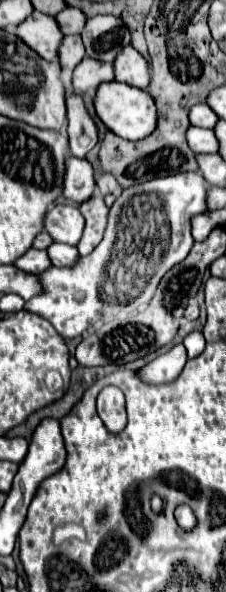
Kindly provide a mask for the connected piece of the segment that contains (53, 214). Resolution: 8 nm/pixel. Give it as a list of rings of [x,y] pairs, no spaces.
[[[56,204],[44,216],[44,230],[50,234],[54,242],[76,246],[82,238],[84,218],[74,204]]]

